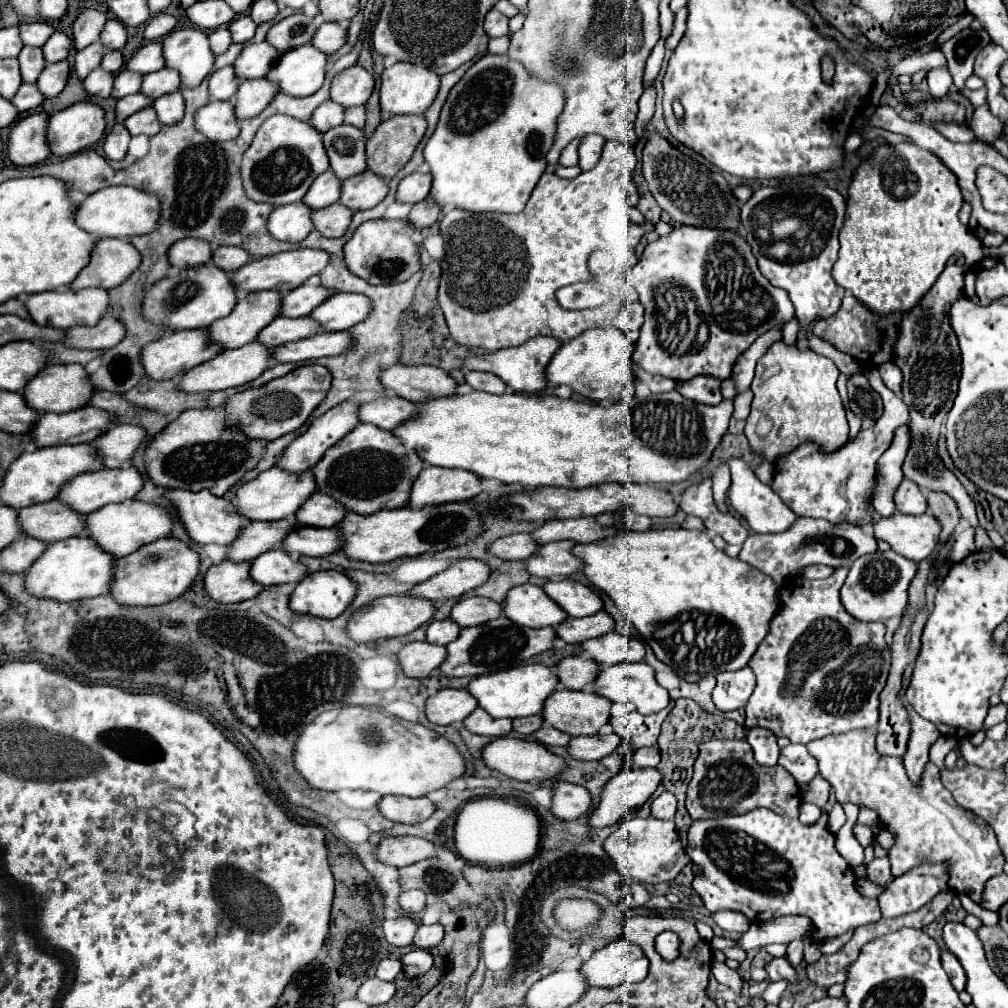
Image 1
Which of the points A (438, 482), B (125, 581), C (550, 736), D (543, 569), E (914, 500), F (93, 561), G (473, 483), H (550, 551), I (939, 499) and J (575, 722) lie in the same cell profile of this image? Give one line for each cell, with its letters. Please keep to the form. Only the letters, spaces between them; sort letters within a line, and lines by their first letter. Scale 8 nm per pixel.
A G
B
C
D H
E
F
I
J

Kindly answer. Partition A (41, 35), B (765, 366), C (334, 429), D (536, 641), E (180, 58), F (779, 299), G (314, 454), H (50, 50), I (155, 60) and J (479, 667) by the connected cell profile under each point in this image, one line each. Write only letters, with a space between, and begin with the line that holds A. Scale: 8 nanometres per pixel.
A
B
C G
D J
E
F
H
I

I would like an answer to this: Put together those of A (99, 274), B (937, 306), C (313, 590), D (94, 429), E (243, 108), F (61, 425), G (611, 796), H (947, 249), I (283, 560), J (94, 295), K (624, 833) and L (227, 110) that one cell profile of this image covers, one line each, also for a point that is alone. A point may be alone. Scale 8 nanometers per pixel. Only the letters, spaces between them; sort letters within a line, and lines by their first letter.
A
B
C
D F
E
G
H
I
J
K
L

